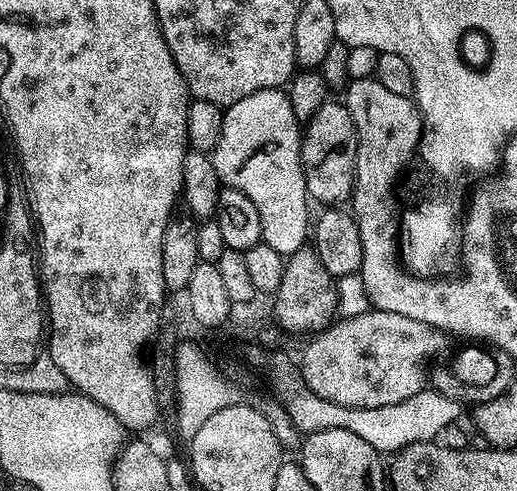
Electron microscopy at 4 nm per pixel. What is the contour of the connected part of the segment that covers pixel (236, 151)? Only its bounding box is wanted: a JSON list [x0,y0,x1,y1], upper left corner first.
[210,89,309,256]

